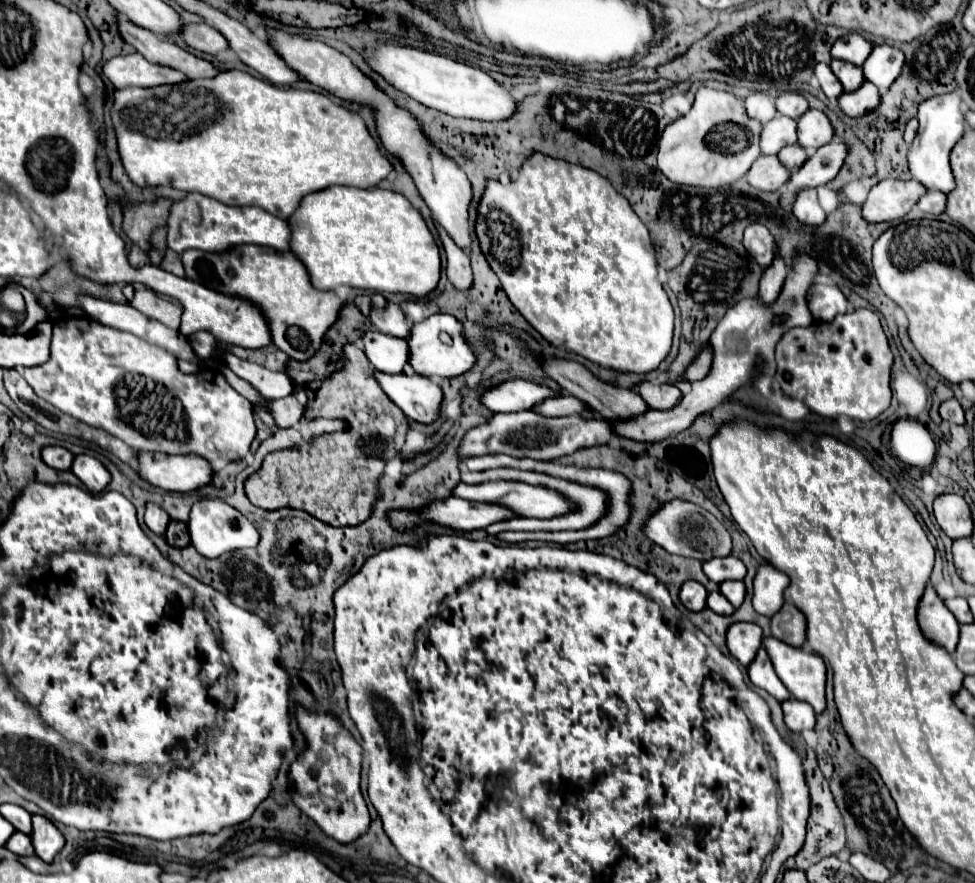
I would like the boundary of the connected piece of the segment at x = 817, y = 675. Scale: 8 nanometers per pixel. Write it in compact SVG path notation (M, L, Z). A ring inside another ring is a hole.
M774 636L764 640L764 646L768 650L768 656L774 664L774 670L782 684L788 688L788 692L802 702L808 702L816 714L820 714L826 708L826 696L824 696L824 682L826 682L826 664L818 654L804 652L800 648L792 648L782 640L776 640Z

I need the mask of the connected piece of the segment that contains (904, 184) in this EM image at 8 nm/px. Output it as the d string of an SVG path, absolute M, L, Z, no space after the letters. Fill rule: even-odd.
M882 180L878 182L862 206L862 218L870 224L902 218L926 192L916 180Z

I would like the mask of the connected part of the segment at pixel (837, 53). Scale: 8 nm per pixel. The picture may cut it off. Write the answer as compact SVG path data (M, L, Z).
M846 34L844 38L836 40L834 46L832 46L832 58L840 58L840 60L846 60L846 62L852 62L856 66L862 66L868 58L868 54L872 52L874 44L864 38L862 34Z

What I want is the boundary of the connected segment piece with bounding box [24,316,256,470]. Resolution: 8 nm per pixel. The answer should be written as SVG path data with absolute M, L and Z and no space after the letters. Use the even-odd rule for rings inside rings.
M88 316L58 318L52 326L54 334L50 362L36 368L26 368L24 378L40 398L58 410L90 426L108 430L108 434L124 440L134 450L200 454L216 470L222 470L228 462L242 460L248 454L250 444L256 438L252 404L224 380L222 373L182 374L178 370L178 358L172 352L130 332L104 326Z

